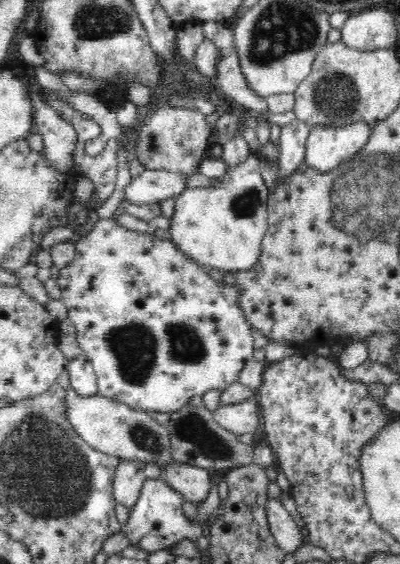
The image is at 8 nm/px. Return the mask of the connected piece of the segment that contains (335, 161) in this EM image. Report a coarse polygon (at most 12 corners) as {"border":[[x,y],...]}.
{"border":[[313,126],[305,164],[326,176],[359,154],[371,133]]}

